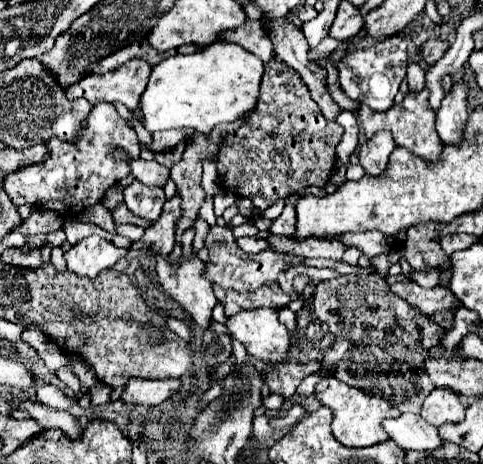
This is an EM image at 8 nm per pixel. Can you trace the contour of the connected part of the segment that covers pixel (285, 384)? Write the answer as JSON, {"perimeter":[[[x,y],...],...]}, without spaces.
{"perimeter":[[[283,362],[283,364],[273,364],[267,366],[265,370],[265,380],[269,384],[269,390],[281,396],[293,396],[299,382],[309,376],[315,374],[319,370],[319,362]]]}

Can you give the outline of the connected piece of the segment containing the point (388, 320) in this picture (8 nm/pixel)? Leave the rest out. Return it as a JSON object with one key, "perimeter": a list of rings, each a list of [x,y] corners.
{"perimeter":[[[373,272],[367,276],[347,274],[333,280],[323,280],[315,286],[315,314],[329,326],[335,338],[349,338],[353,344],[359,338],[385,340],[389,344],[403,344],[413,352],[427,352],[439,344],[439,326],[431,324],[429,316],[423,316],[419,308],[411,308],[405,300],[399,300],[389,290],[387,278]]]}

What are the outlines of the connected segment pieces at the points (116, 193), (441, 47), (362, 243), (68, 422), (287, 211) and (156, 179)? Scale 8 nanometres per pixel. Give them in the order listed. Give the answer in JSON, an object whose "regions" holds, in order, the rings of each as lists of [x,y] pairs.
{"regions":[[[[111,186],[107,190],[107,196],[103,198],[103,204],[107,210],[115,210],[119,204],[123,204],[123,188],[121,186]]],[[[427,40],[423,46],[421,46],[421,56],[423,56],[423,60],[431,66],[431,64],[435,64],[441,56],[443,56],[443,52],[449,48],[449,42],[445,42],[445,40]]],[[[347,232],[345,236],[339,236],[345,246],[357,246],[365,256],[379,256],[383,252],[389,252],[393,248],[393,240],[385,238],[377,232]]],[[[21,400],[21,402],[17,402],[17,406],[13,406],[13,404],[9,404],[9,406],[15,410],[21,410],[21,412],[27,412],[31,418],[37,420],[37,424],[43,424],[43,428],[61,428],[71,438],[77,438],[77,434],[81,432],[81,426],[77,424],[77,420],[71,414],[49,408],[41,402]]],[[[293,200],[287,202],[281,216],[271,222],[269,232],[279,234],[279,236],[293,236],[295,232],[295,202]]],[[[139,158],[139,160],[131,160],[129,164],[131,164],[131,174],[147,186],[163,186],[169,178],[169,168],[157,164],[155,160],[145,162]]]]}

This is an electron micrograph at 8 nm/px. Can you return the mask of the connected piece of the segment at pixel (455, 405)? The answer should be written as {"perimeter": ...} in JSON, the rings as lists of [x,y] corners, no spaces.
{"perimeter":[[[435,388],[423,402],[421,416],[433,424],[441,426],[445,422],[461,422],[465,416],[465,406],[459,402],[459,394],[449,388]]]}

